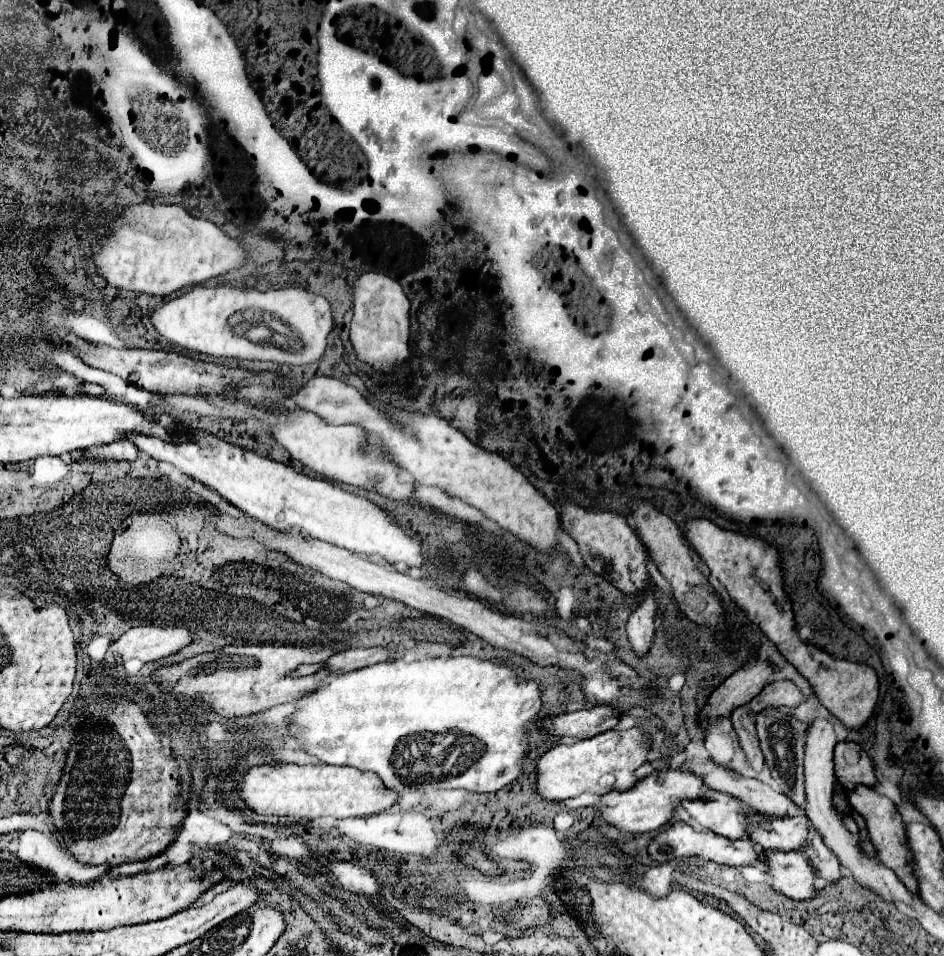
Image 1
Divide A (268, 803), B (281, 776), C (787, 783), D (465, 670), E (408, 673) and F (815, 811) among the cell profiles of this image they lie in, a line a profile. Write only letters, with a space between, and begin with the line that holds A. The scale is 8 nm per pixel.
A B
C
D E
F

